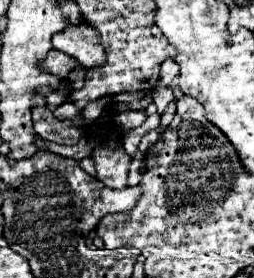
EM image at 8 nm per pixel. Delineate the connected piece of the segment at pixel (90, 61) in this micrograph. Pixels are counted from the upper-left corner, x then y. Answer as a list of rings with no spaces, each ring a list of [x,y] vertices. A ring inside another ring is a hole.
[[[69,24],[67,30],[55,34],[53,48],[79,60],[83,68],[101,68],[107,62],[107,54],[99,42],[99,32],[89,24]]]

